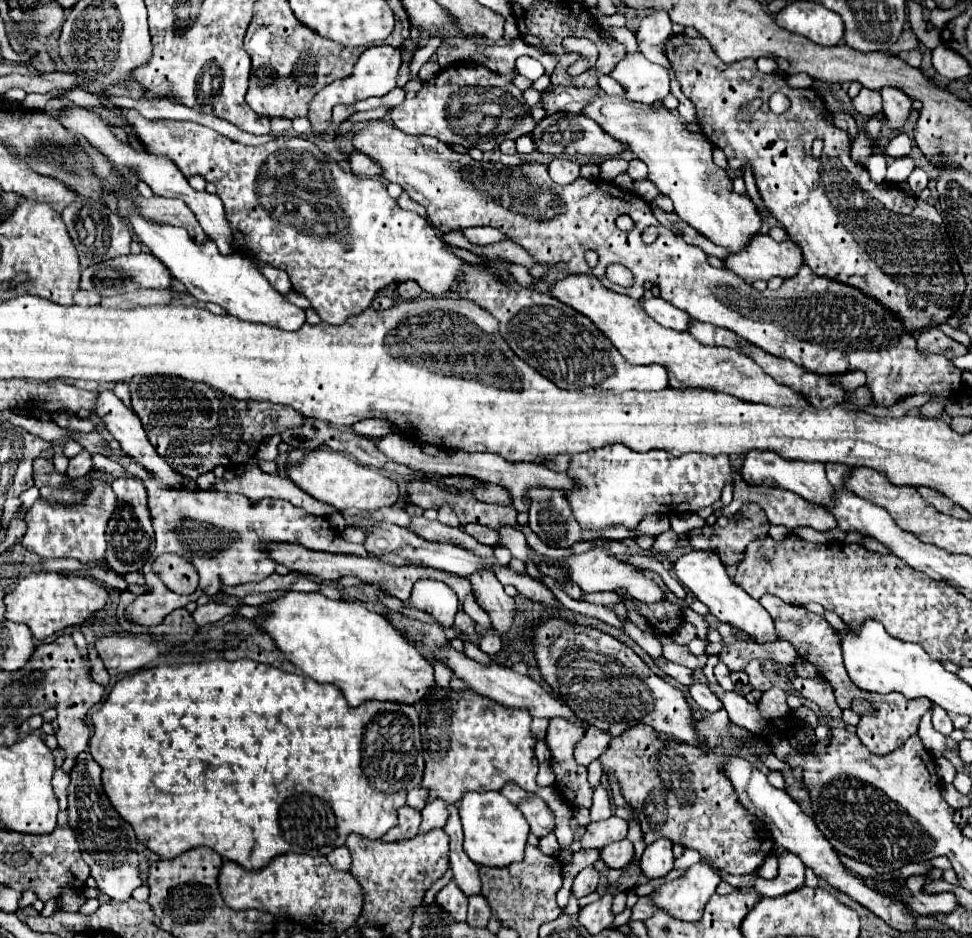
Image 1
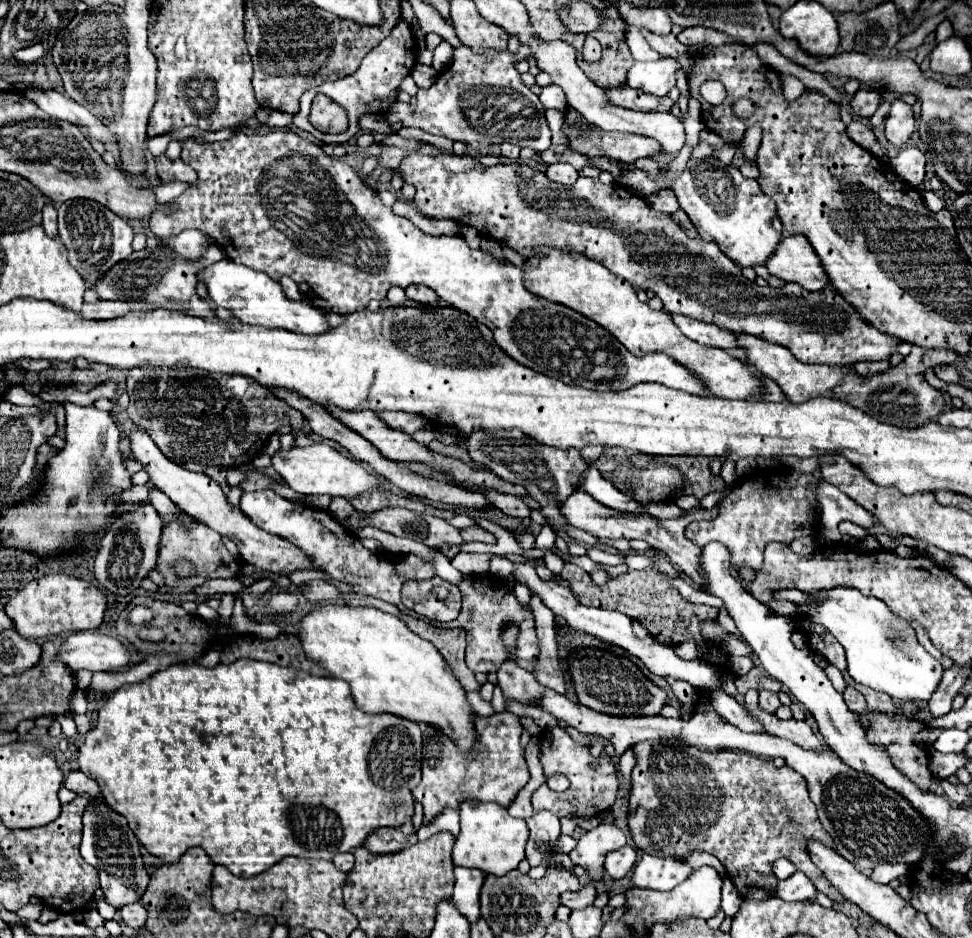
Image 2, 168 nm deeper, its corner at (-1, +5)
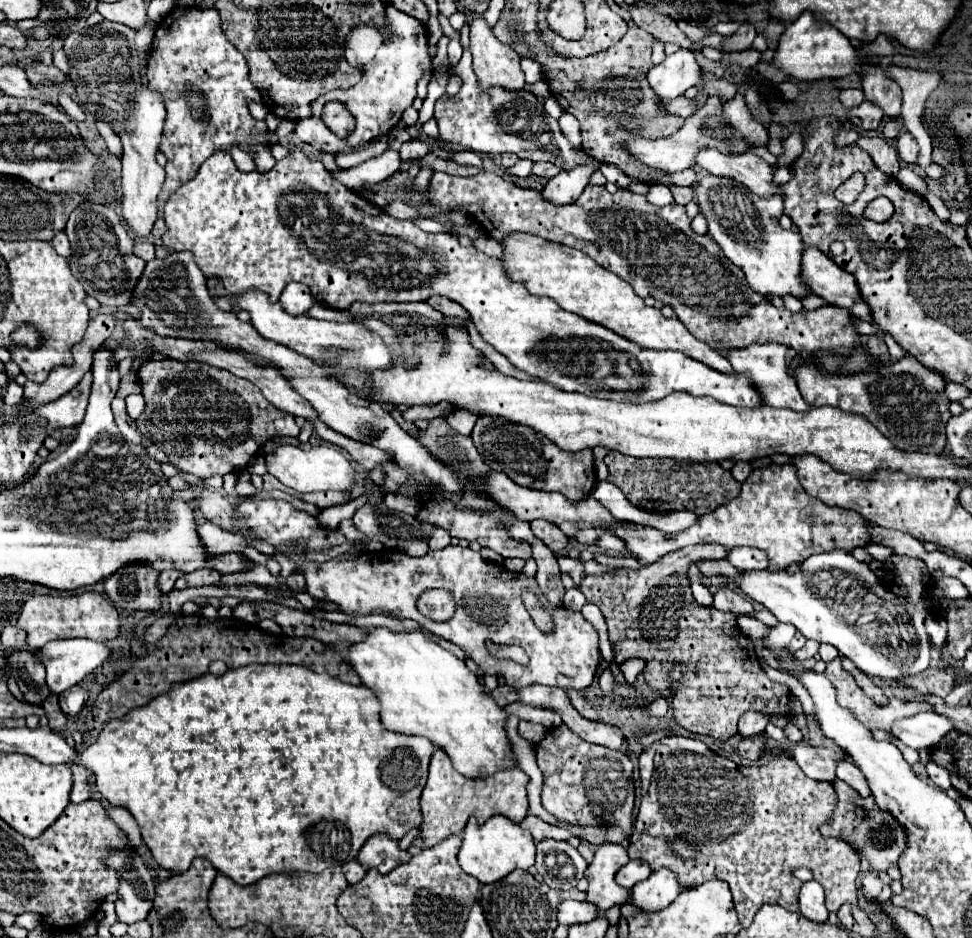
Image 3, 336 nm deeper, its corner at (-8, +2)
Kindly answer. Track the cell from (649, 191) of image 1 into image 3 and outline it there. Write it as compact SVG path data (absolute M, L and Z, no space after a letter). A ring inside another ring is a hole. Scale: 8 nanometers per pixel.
M540 161L540 163L534 163L534 167L532 167L532 173L534 175L538 175L538 177L554 177L554 175L558 175L558 171L560 171L560 167L554 167L554 163L546 163L546 161Z

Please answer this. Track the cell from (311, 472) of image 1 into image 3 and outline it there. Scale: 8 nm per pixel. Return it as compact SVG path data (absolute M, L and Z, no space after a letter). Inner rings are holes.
M280 445L274 453L266 457L268 473L280 479L286 487L296 489L298 493L314 493L314 491L348 491L356 483L356 469L352 463L334 447L320 445L304 451L294 445Z

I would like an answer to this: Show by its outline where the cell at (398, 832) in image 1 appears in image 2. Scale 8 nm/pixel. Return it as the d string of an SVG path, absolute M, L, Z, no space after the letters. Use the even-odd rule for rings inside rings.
M407 822L401 828L379 828L367 836L363 846L371 854L393 854L401 852L417 842L417 834L413 830L413 824Z

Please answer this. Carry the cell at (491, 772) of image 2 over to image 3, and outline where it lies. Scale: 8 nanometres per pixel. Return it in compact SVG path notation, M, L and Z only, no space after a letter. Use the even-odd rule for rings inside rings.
M436 747L430 761L430 775L420 797L420 807L422 807L422 817L424 817L422 835L420 835L422 847L434 847L440 841L444 841L448 835L462 831L470 815L474 815L478 823L484 823L488 817L500 813L512 819L514 823L520 823L528 813L528 799L526 799L528 781L530 781L528 775L518 765L500 769L488 777L468 779L452 767L446 751Z

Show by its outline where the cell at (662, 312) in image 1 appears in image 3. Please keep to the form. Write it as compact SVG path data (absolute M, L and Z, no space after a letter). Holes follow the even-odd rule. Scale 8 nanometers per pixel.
M716 343L714 351L724 355L732 363L732 367L736 369L738 375L746 375L748 379L752 379L752 383L758 389L764 405L786 407L786 409L794 409L794 411L808 411L810 409L810 405L802 399L802 395L800 395L800 391L796 387L796 381L790 375L790 367L788 367L788 361L786 361L786 355L788 355L786 345L778 345L778 343L758 345L758 343L752 343L750 347L728 349L726 345Z

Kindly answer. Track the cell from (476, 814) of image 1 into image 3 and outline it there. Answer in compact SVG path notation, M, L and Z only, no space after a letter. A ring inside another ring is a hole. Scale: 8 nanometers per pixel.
M492 815L482 825L474 817L468 819L468 825L464 829L464 841L458 853L458 863L468 875L476 877L480 883L496 883L514 869L532 867L534 857L536 857L534 837L518 823L506 819L504 815Z

